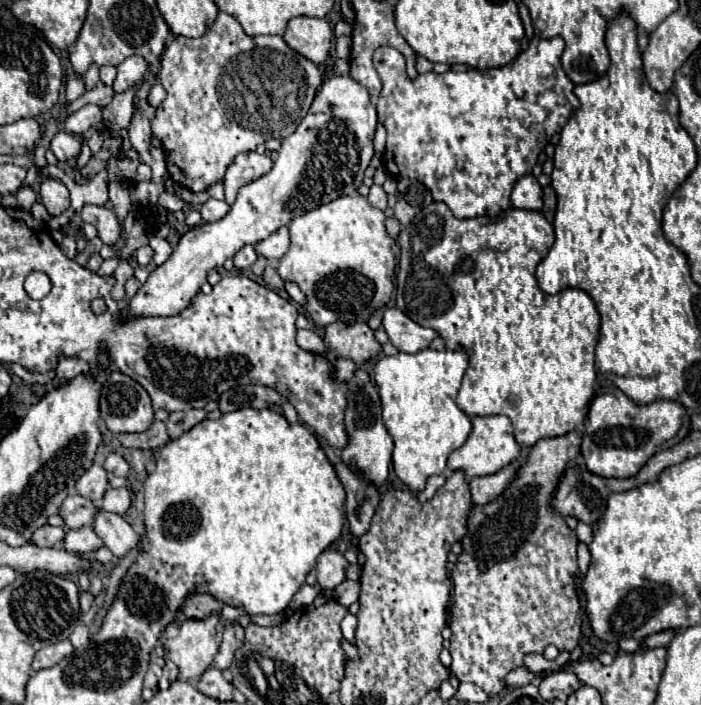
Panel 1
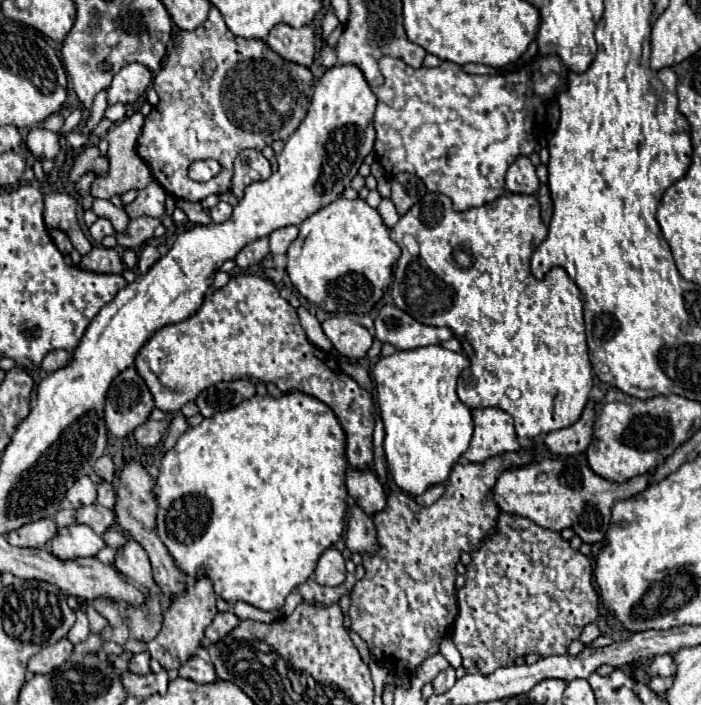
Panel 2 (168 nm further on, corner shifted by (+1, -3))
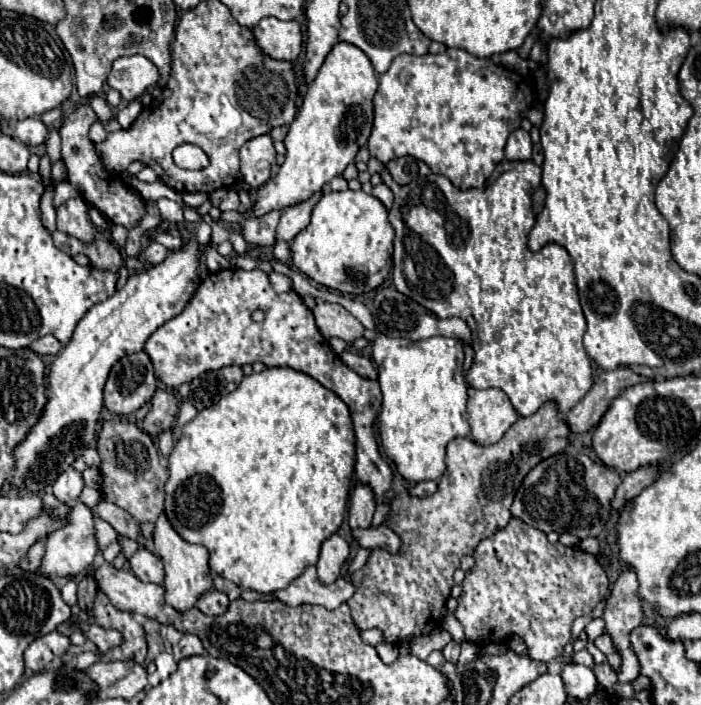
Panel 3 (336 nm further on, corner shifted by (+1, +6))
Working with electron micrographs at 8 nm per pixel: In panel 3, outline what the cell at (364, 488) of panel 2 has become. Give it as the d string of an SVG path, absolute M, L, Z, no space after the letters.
M356 484L352 500L350 500L350 512L348 512L348 522L350 528L366 528L372 524L376 512L376 494L370 486L366 484Z

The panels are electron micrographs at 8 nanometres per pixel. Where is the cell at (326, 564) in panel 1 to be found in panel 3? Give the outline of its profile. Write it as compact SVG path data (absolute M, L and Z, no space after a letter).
M330 536L324 544L322 544L322 550L320 550L320 560L316 564L316 570L318 570L318 578L322 584L332 584L338 576L340 576L340 570L346 562L350 554L350 548L348 544L338 536Z

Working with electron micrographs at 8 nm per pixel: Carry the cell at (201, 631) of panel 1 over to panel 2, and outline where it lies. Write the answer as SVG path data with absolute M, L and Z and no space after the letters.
M202 575L198 579L188 579L186 589L170 601L170 605L164 613L164 625L162 625L162 631L158 633L158 637L152 639L150 643L140 643L136 639L130 639L124 647L128 651L146 651L148 649L152 659L156 659L164 669L168 669L168 671L178 669L186 659L190 659L194 655L196 649L202 647L204 629L212 623L216 613L218 613L216 595L214 595L210 579L206 579L206 575Z

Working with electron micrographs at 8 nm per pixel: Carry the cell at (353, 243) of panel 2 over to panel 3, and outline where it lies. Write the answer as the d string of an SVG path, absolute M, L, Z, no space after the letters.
M344 190L344 192L324 192L318 204L312 210L310 224L296 234L296 238L290 244L292 252L292 264L306 274L310 280L352 296L362 296L372 290L376 290L386 276L392 270L392 244L394 244L394 228L388 222L388 212L384 204L374 198L372 194L366 194L362 190Z

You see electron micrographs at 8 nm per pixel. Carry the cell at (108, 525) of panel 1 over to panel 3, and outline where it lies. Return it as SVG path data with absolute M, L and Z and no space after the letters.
M146 548L136 550L136 552L128 558L128 564L130 564L130 570L132 570L142 582L162 584L164 566L162 566L160 558L154 556L152 552L148 552Z

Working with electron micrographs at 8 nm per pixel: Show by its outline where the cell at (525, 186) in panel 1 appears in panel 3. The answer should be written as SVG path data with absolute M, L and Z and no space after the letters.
M522 128L514 130L506 142L506 160L516 162L516 160L532 160L532 140L530 134Z

